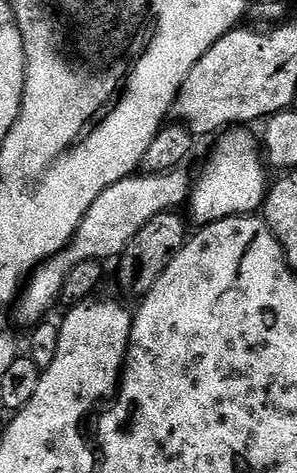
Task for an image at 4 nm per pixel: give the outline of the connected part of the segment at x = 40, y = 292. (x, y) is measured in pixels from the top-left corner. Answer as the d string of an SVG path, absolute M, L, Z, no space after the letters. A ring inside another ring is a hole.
M186 171L131 175L101 193L96 203L92 203L88 215L82 220L81 227L76 231L69 245L55 257L48 258L30 274L16 301L19 319L27 327L39 324L45 318L42 316L54 304L56 306L59 304L64 281L68 279L68 271L72 271L72 267L85 261L105 262L106 257L117 258L128 247L136 231L144 227L144 223L156 219L156 215L185 206L190 199L192 177L182 172Z

